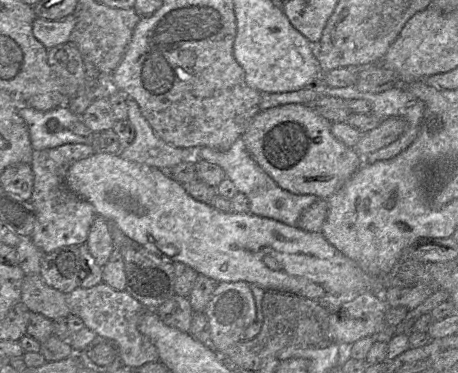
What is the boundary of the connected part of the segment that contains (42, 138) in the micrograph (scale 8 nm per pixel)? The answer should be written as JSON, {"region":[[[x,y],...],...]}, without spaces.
{"region":[[[67,106],[50,111],[20,107],[19,114],[28,125],[31,144],[36,151],[56,148],[68,143],[93,145],[92,135],[81,136],[72,131],[71,125],[81,118],[71,112]]]}

